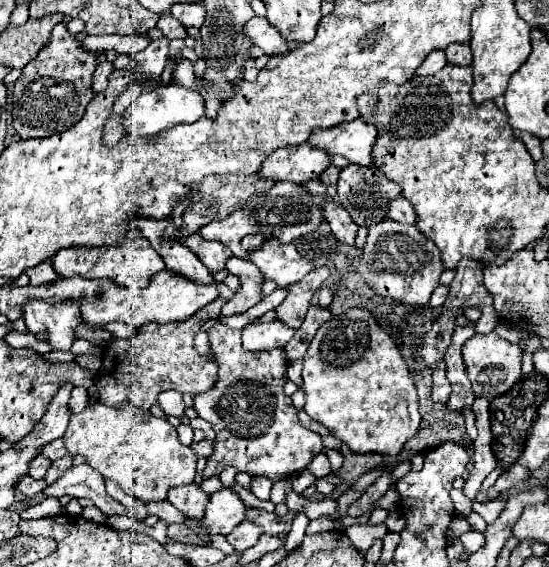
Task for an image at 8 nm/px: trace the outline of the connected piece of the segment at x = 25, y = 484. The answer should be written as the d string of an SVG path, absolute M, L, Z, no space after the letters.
M31 476L21 478L19 484L17 484L19 492L23 492L25 496L37 496L41 490L45 490L45 486L47 486L45 480L35 480L35 478L31 478Z

